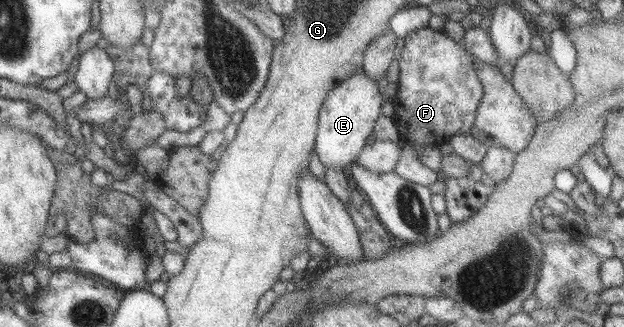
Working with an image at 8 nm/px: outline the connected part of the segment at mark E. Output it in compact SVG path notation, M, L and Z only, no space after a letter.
M359 70L346 81L339 81L324 98L318 116L317 132L313 145L314 153L324 169L344 169L353 163L365 146L376 118L381 115L385 98L378 92L376 81L368 79Z

